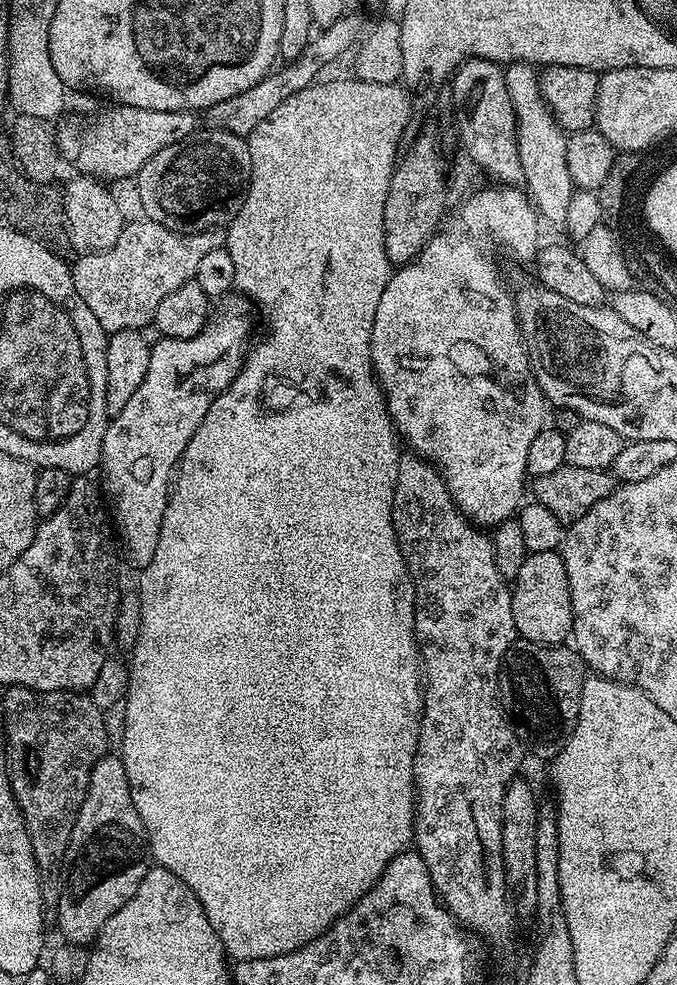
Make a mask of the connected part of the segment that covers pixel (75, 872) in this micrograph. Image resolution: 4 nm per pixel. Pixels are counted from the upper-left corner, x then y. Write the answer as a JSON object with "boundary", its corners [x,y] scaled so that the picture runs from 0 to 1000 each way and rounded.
{"boundary":[[[176,766],[151,768],[142,773],[133,786],[133,798],[115,822],[115,830],[103,847],[103,859],[95,868],[89,914],[80,920],[83,938],[95,949],[93,953],[102,958],[134,959],[160,933],[174,928],[174,924],[180,924],[180,920],[186,920],[186,916],[192,916],[192,912],[204,908],[204,898],[210,891],[216,891],[220,880],[219,848],[198,818],[198,810],[186,790],[186,778],[177,773]]]}

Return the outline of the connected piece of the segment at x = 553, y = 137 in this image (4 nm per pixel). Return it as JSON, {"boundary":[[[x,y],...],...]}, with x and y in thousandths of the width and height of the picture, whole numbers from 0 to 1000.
{"boundary":[[[753,65],[743,70],[747,79],[747,91],[753,91],[753,104],[759,108],[762,117],[762,143],[765,144],[765,160],[771,160],[771,187],[777,192],[793,216],[804,219],[812,226],[830,229],[836,225],[836,216],[842,210],[842,201],[848,194],[848,188],[842,181],[842,173],[836,170],[836,148],[839,138],[827,125],[815,118],[815,113],[806,108],[806,104],[798,94],[798,79],[793,70],[783,65]]]}

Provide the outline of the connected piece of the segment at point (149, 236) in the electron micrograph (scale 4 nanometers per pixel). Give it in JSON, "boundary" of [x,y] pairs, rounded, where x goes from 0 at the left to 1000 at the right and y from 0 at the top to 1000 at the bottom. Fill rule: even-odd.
{"boundary":[[[217,221],[191,222],[174,246],[149,256],[127,256],[105,269],[109,294],[133,311],[139,323],[164,339],[174,335],[211,335],[225,328],[227,315],[245,298],[263,294],[278,284],[288,284],[295,263],[310,254],[332,251],[329,230],[301,236],[258,236]]]}

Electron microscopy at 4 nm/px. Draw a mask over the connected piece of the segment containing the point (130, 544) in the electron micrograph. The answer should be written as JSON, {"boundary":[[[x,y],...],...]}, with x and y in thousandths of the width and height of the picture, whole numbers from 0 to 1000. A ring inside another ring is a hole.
{"boundary":[[[343,298],[329,306],[325,314],[315,316],[307,323],[307,330],[291,341],[279,345],[232,344],[225,349],[222,376],[210,392],[204,392],[198,404],[186,408],[180,420],[164,423],[160,436],[154,438],[154,448],[148,458],[146,474],[154,475],[151,495],[162,515],[162,522],[174,543],[174,550],[185,574],[211,580],[213,574],[227,566],[229,555],[238,546],[239,526],[248,512],[251,492],[257,487],[266,463],[275,457],[281,445],[292,437],[298,427],[309,425],[312,416],[328,401],[346,388],[363,370],[369,352],[366,340],[372,337],[375,310],[368,302],[359,298]]]}

